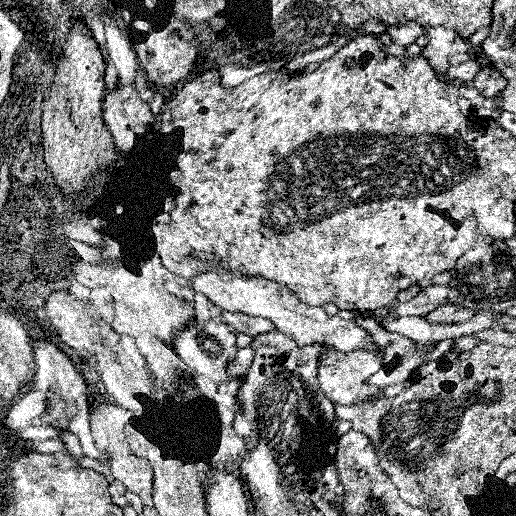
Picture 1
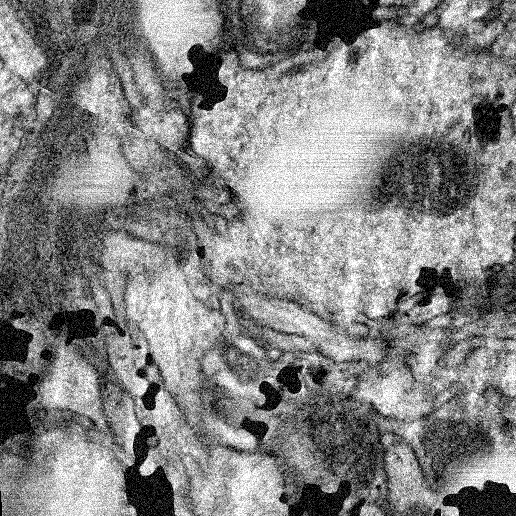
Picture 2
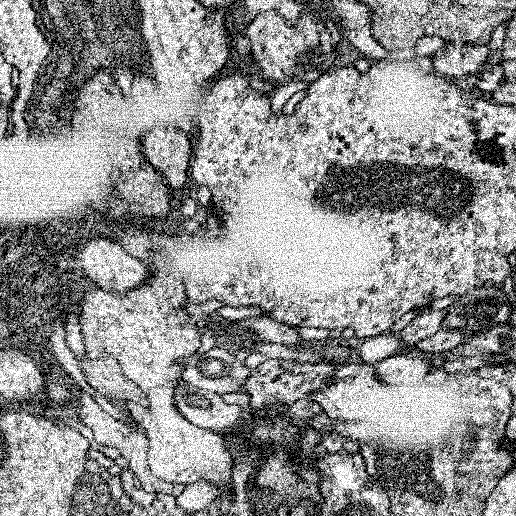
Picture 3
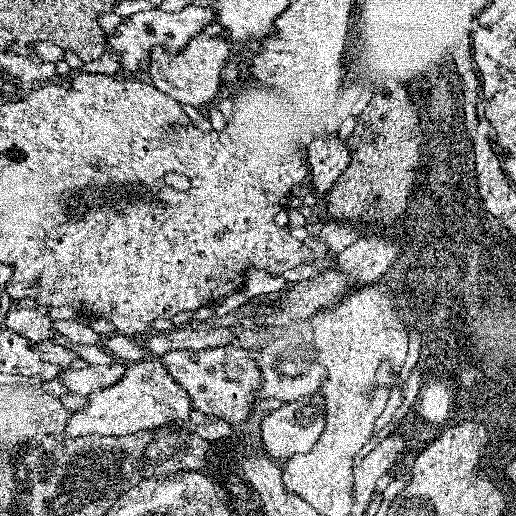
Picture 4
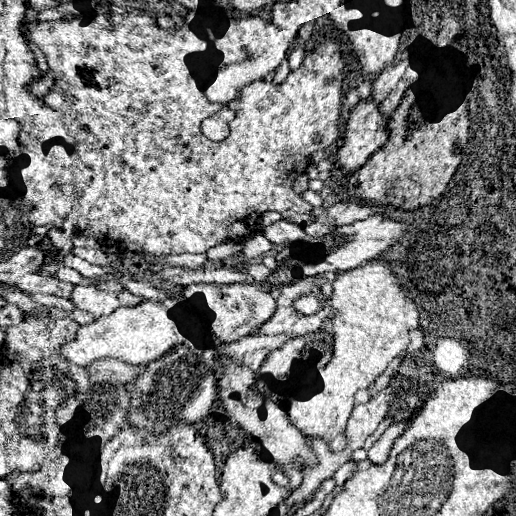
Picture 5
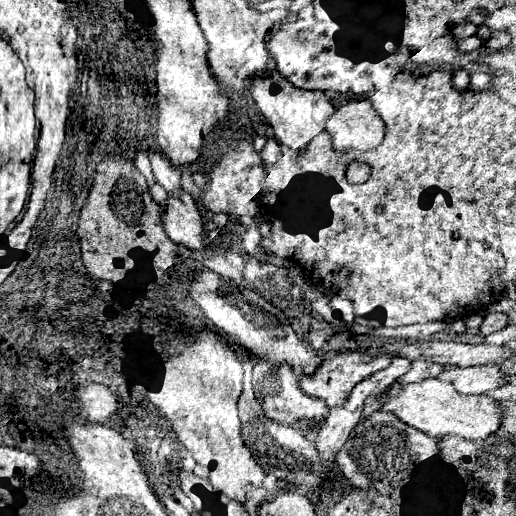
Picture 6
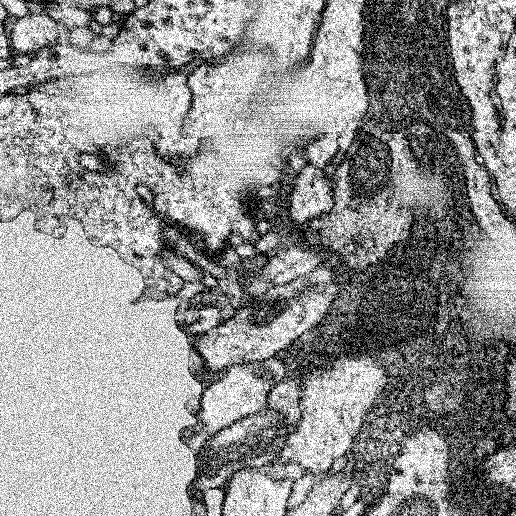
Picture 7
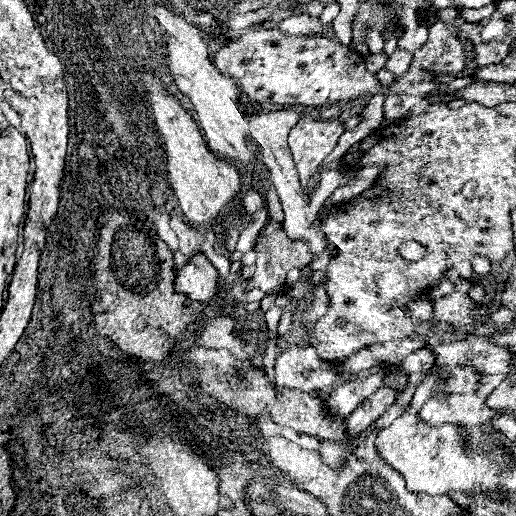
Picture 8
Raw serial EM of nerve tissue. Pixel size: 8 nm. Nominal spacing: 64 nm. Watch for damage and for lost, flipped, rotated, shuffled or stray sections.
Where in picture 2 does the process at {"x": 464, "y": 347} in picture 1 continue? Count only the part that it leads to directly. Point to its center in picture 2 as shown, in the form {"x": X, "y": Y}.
{"x": 468, "y": 344}

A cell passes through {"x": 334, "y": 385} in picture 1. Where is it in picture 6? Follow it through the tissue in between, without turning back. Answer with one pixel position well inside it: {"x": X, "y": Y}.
{"x": 427, "y": 405}

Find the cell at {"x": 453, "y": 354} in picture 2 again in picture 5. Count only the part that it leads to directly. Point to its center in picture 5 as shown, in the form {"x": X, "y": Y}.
{"x": 62, "y": 303}

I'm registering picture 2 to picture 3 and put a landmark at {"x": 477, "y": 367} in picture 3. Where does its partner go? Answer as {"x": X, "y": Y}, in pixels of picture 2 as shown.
{"x": 502, "y": 340}

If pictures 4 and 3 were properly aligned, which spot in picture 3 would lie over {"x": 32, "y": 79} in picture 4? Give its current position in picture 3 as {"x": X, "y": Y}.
{"x": 454, "y": 70}

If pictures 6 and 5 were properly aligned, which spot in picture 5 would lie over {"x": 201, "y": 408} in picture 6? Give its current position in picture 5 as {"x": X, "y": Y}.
{"x": 367, "y": 336}

